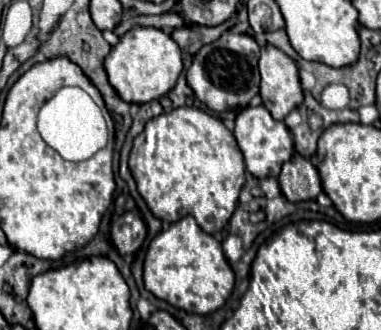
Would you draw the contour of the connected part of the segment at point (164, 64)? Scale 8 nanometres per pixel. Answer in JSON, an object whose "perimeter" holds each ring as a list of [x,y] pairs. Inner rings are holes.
{"perimeter":[[[133,26],[125,36],[121,36],[119,44],[111,48],[109,56],[105,58],[105,70],[111,86],[125,102],[145,104],[165,96],[175,86],[183,70],[181,50],[177,42],[159,28]]]}

